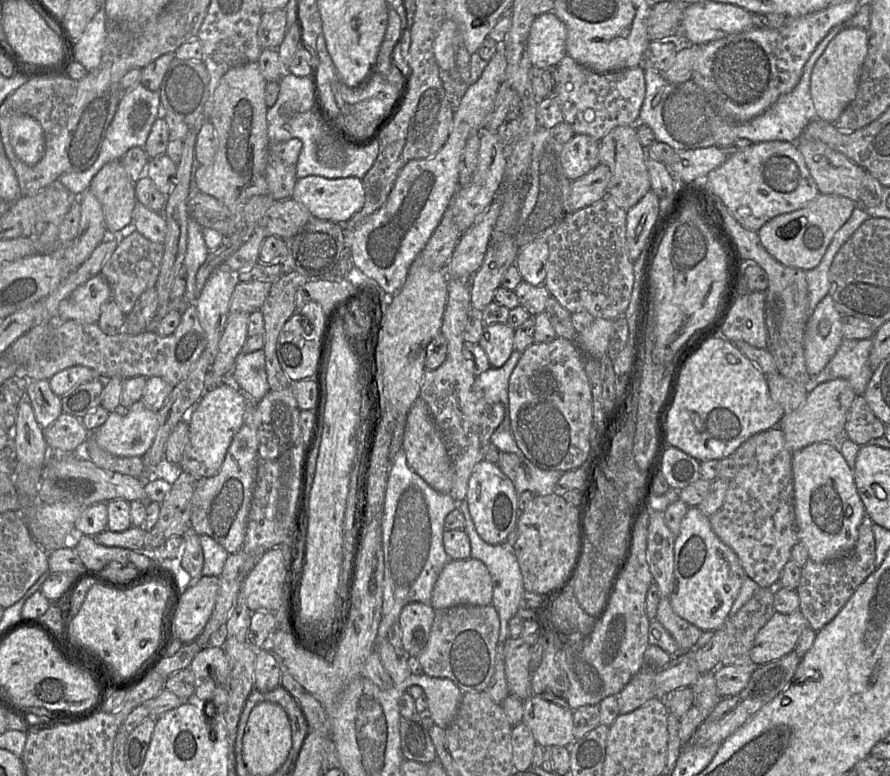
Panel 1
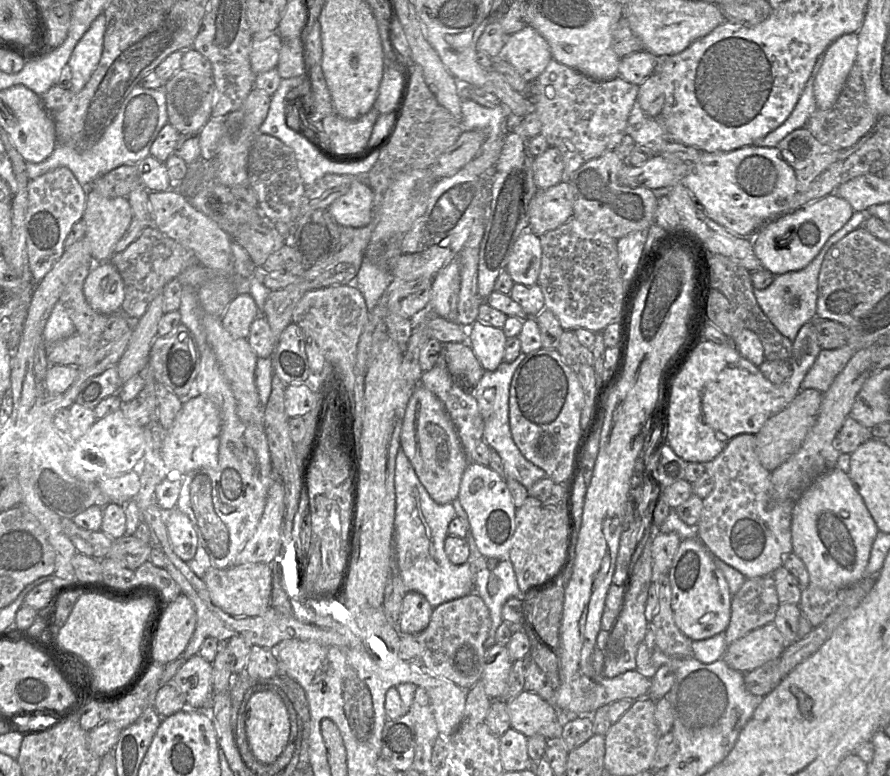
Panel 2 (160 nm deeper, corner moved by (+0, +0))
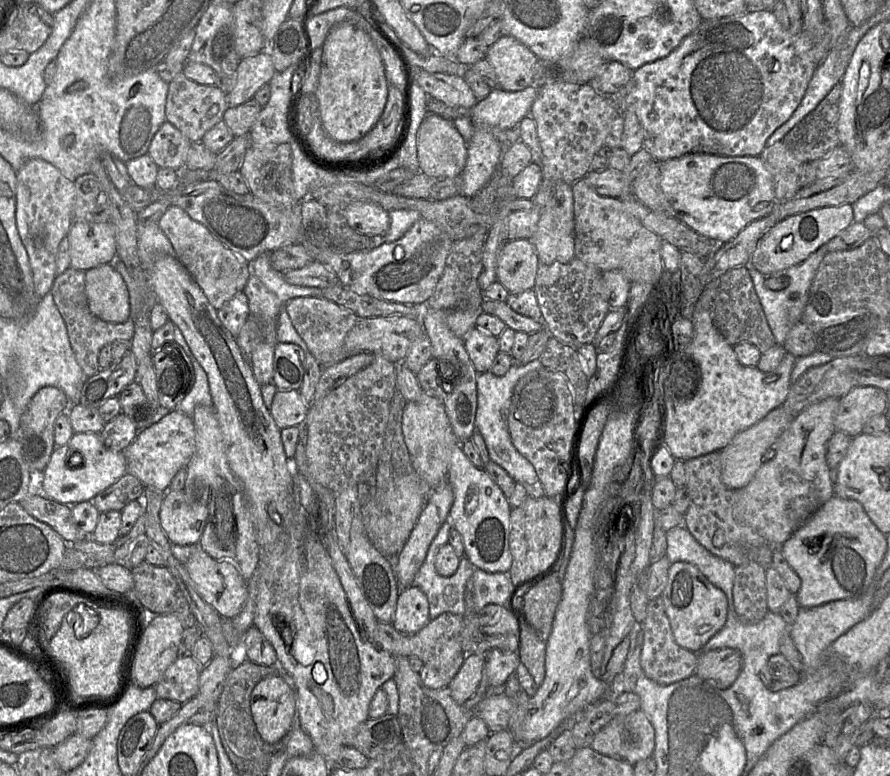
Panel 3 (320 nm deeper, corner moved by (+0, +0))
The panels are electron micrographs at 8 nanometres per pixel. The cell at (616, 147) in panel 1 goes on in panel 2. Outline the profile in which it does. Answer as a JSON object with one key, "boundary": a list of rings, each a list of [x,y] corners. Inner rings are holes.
{"boundary":[[[614,150],[591,159],[580,166],[572,175],[573,217],[588,231],[601,231],[618,240],[631,232],[648,230],[655,223],[658,192],[646,187],[631,188],[618,182],[618,175],[628,164]]]}

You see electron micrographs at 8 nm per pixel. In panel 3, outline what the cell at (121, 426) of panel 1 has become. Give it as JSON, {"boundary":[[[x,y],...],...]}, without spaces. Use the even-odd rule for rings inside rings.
{"boundary":[[[79,432],[74,433],[65,445],[55,447],[43,473],[35,477],[35,491],[58,503],[73,506],[91,501],[126,473],[124,452],[108,449],[99,433]]]}

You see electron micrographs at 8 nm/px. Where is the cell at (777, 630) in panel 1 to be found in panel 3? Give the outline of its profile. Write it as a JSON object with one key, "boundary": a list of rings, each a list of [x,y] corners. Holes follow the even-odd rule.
{"boundary":[[[733,648],[699,652],[695,674],[719,689],[729,688],[739,676],[743,660]]]}

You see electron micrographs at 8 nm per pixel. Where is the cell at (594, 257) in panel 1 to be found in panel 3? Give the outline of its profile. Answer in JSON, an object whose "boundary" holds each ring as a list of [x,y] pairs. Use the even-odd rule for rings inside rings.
{"boundary":[[[576,257],[568,263],[555,261],[550,265],[545,265],[539,262],[533,290],[542,313],[542,321],[551,337],[575,349],[583,344],[593,342],[603,319],[611,310],[603,286],[602,275],[603,272],[594,265],[587,264]]]}

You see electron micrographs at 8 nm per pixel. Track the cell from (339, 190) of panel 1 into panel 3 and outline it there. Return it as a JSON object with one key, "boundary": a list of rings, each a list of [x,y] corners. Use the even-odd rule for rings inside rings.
{"boundary":[[[353,202],[341,213],[353,230],[370,237],[381,237],[390,226],[388,211],[372,202]]]}

